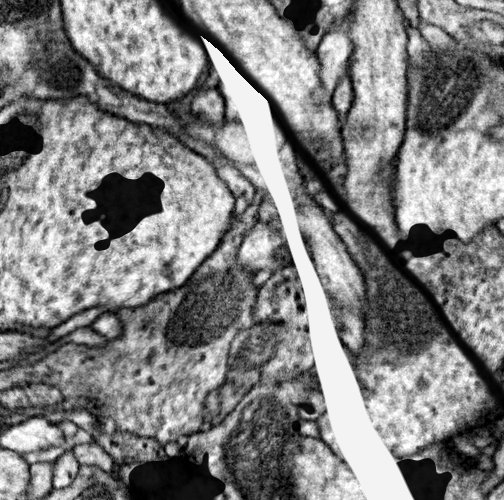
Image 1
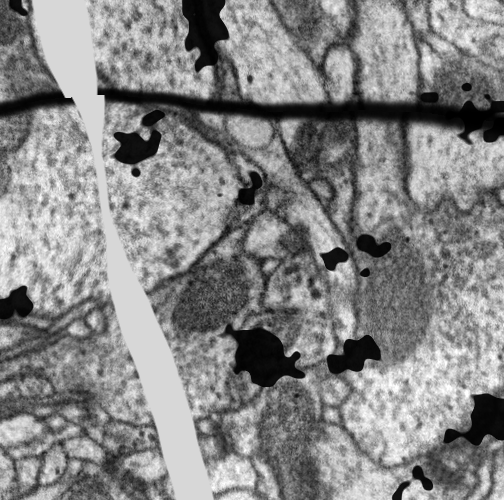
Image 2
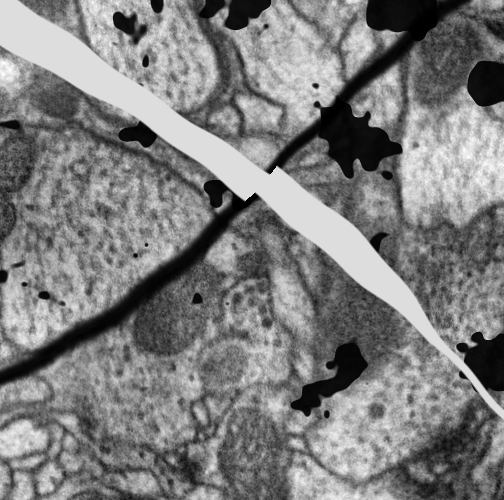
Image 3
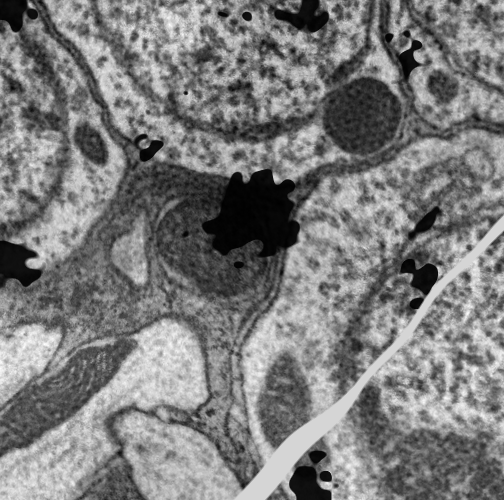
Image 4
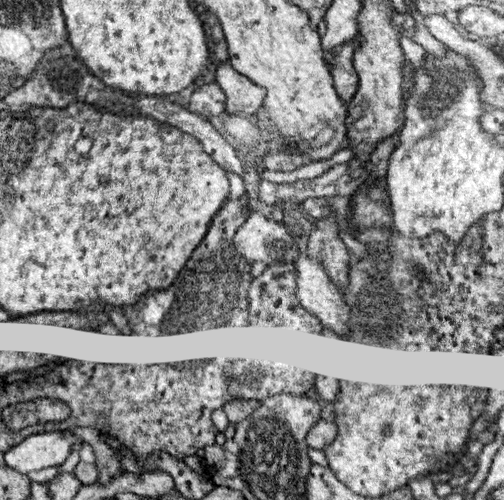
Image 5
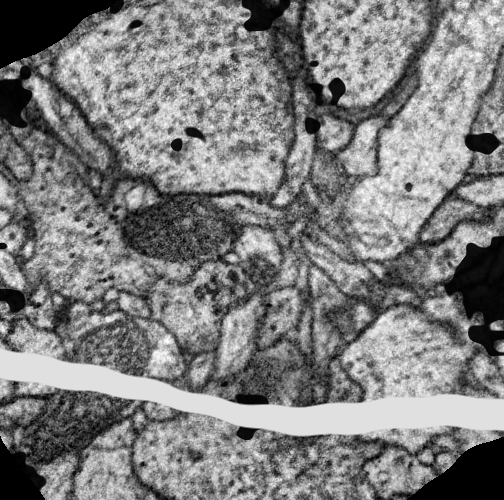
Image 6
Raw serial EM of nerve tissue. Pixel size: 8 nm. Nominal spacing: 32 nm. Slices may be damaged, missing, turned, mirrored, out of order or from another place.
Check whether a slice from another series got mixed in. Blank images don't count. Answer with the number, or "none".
4

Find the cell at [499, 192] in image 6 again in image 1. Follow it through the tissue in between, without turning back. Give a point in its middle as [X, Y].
[336, 48]

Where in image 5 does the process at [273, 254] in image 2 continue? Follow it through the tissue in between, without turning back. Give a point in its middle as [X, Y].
[260, 240]

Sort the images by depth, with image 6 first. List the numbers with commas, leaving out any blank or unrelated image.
6, 5, 3, 1, 2

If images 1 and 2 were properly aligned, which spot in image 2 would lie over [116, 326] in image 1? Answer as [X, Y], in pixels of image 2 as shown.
[102, 322]

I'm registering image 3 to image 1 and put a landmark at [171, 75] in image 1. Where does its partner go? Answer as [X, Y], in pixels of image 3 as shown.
[185, 87]

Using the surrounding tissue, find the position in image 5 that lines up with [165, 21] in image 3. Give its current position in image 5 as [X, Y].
[151, 6]

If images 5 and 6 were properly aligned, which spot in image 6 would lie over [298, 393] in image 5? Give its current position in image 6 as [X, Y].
[179, 345]

